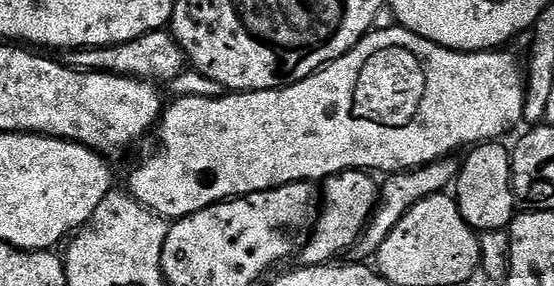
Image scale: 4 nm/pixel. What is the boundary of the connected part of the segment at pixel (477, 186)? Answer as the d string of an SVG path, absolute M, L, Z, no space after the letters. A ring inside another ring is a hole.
M498 141L477 144L465 160L461 160L456 180L458 208L469 227L475 232L505 231L516 218L516 200L512 185L511 152Z

